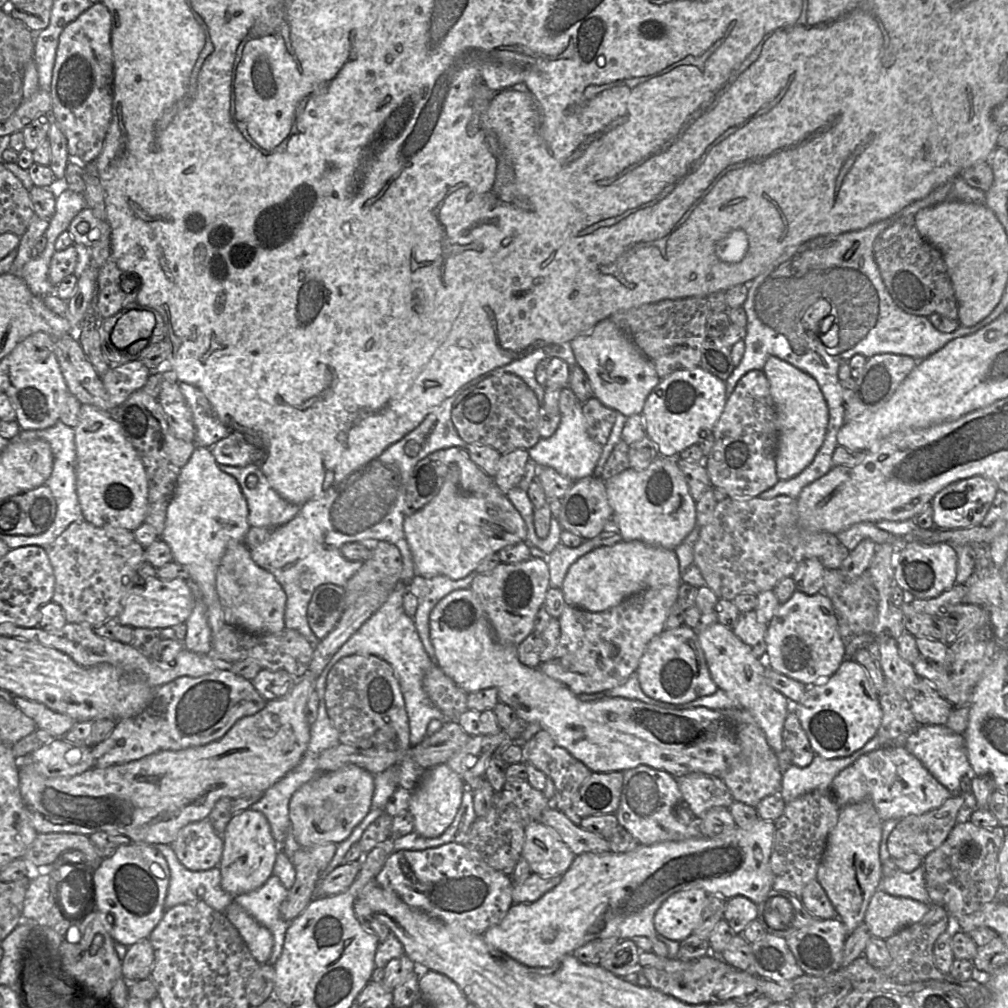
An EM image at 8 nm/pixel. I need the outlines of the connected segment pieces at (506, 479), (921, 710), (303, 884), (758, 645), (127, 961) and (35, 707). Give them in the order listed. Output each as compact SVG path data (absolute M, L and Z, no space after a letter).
M516 449L501 455L493 481L502 493L506 495L517 486L529 459L527 449Z
M919 677L917 682L905 691L905 698L920 726L944 726L954 709L933 685Z
M307 849L296 851L290 861L296 872L295 882L279 907L280 917L289 923L315 898L315 887L320 878L320 870Z
M755 610L739 613L737 624L732 629L741 641L751 648L754 656L763 660L766 652L766 630L767 624L759 620Z
M149 938L128 947L125 958L122 960L122 976L128 982L144 980L150 977L155 956Z
M14 696L14 704L33 719L38 729L47 731L53 738L62 738L76 724L65 714L55 712L42 703Z

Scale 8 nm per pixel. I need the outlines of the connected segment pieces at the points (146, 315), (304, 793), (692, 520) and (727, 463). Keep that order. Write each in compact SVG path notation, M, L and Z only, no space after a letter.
M130 310L115 323L110 339L113 346L127 351L133 343L148 339L155 327L155 317L151 311Z
M354 764L316 775L290 800L290 832L303 848L341 843L371 810L374 787L374 775Z
M658 456L644 470L628 468L604 482L613 510L611 519L617 523L622 541L638 540L675 550L696 526L696 504L676 458Z
M752 370L739 380L713 428L712 436L712 451L703 462L711 488L721 490L727 498L747 500L759 497L780 481L776 474L777 415L763 370Z

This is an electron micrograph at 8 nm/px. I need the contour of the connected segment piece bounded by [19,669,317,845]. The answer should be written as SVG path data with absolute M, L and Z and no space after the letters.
M307 669L287 696L267 701L262 710L238 720L226 735L206 745L176 751L162 750L128 763L56 778L40 774L30 755L22 758L19 761L20 794L31 824L38 834L64 832L90 836L107 832L123 834L133 842L172 844L185 825L207 819L220 798L236 799L250 792L265 792L298 765L310 740L305 707L316 679Z

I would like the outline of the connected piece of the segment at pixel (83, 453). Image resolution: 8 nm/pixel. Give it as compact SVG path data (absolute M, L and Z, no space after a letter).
M81 404L79 422L74 428L76 449L76 491L84 520L96 527L109 525L129 531L137 529L145 520L148 511L148 481L144 466L135 449L122 434L111 414L98 408Z

